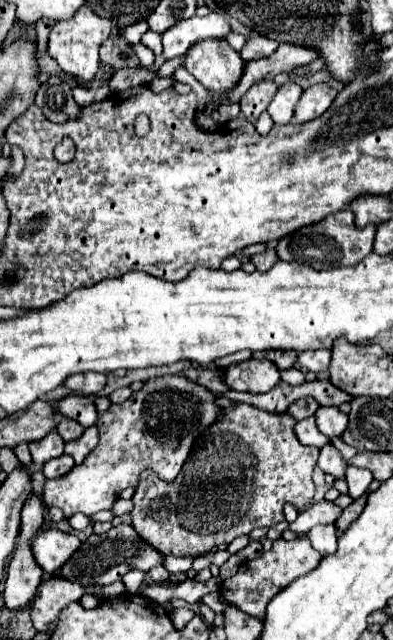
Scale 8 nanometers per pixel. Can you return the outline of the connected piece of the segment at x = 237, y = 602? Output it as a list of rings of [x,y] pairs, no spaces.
[[[300,537],[294,541],[278,539],[278,541],[274,541],[274,545],[268,553],[262,553],[258,559],[242,563],[240,569],[236,571],[236,575],[222,581],[222,585],[220,585],[222,597],[226,599],[226,603],[238,607],[240,611],[248,613],[250,617],[264,621],[266,605],[272,601],[272,597],[276,597],[294,579],[310,573],[314,567],[318,567],[320,561],[322,561],[320,553],[312,549],[312,545],[306,537]]]

